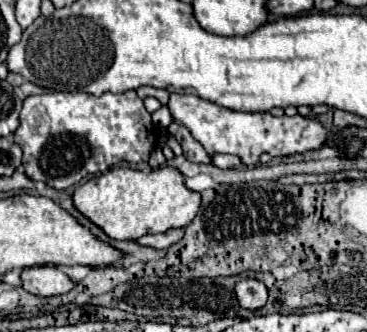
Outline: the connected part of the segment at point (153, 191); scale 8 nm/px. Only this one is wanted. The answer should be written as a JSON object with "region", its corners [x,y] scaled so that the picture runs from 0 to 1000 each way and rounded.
{"region":[[[450,500],[406,518],[357,506],[302,506],[297,518],[248,536],[199,578],[204,627],[264,675],[308,723],[373,723],[395,705],[504,687],[542,639],[548,590],[499,554],[488,512]]]}

